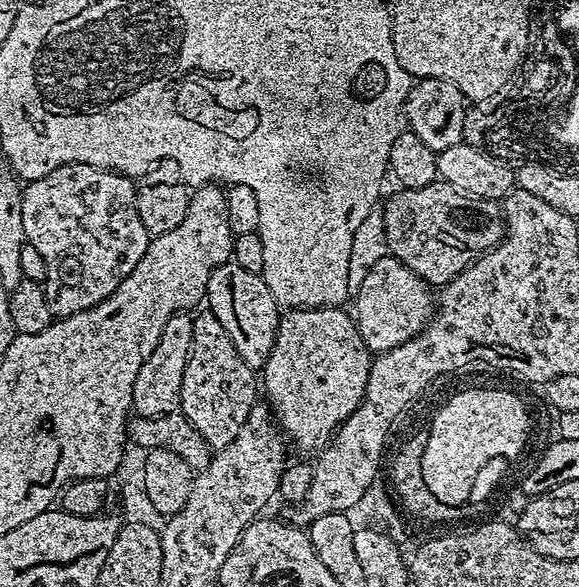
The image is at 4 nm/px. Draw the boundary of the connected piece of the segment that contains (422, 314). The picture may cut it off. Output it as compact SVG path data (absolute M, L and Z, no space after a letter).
M389 256L376 260L368 276L364 276L364 284L360 284L352 298L352 317L358 323L358 331L368 349L379 355L415 338L436 309L430 293L432 290L426 281L400 264L400 260Z

